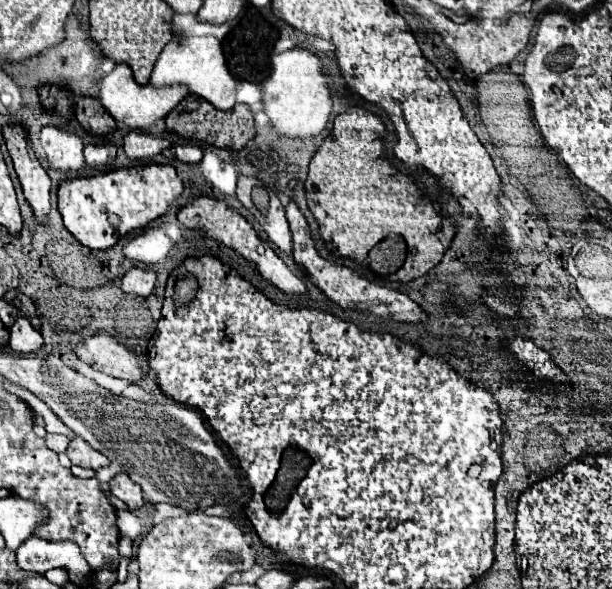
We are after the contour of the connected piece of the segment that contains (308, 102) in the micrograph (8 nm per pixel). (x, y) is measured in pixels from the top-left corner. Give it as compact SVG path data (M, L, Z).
M290 49L280 55L272 55L270 75L260 83L264 113L278 135L292 139L312 139L326 127L332 99L326 77L322 75L320 61L306 49Z

